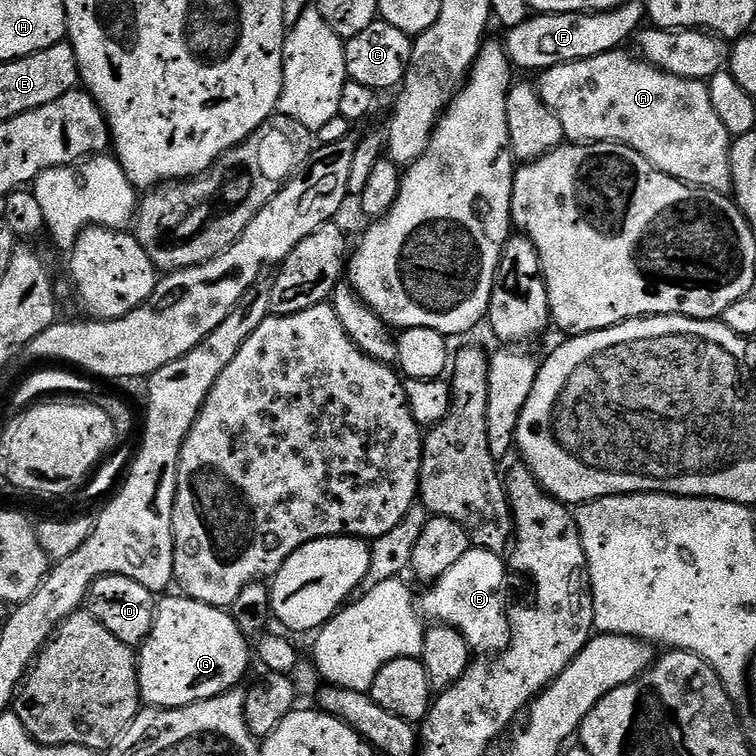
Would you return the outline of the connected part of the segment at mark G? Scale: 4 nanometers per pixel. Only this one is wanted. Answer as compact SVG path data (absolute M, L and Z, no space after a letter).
M183 594L175 595L165 595L157 603L154 626L138 649L140 698L149 708L181 708L209 700L237 687L241 683L240 679L248 672L250 641L242 634L231 611L191 600Z

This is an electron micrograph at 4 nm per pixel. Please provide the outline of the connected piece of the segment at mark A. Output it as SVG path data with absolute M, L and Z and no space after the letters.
M617 50L598 54L598 58L545 68L539 73L540 97L558 118L558 122L562 122L565 141L573 144L625 144L638 150L638 154L662 170L662 174L670 174L670 178L711 192L731 193L732 167L728 149L732 147L733 137L728 135L726 126L722 126L718 119L714 104L710 102L707 83L678 78L633 56L628 50Z

